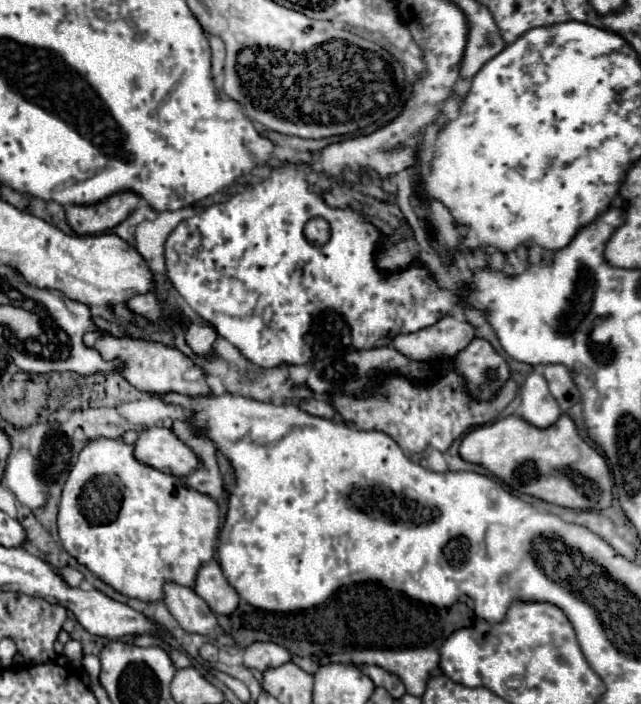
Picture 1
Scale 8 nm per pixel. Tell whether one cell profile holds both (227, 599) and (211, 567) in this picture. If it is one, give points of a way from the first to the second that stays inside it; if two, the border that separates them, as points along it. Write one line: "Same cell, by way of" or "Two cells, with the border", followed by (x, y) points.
Same cell, by way of (229, 596)

